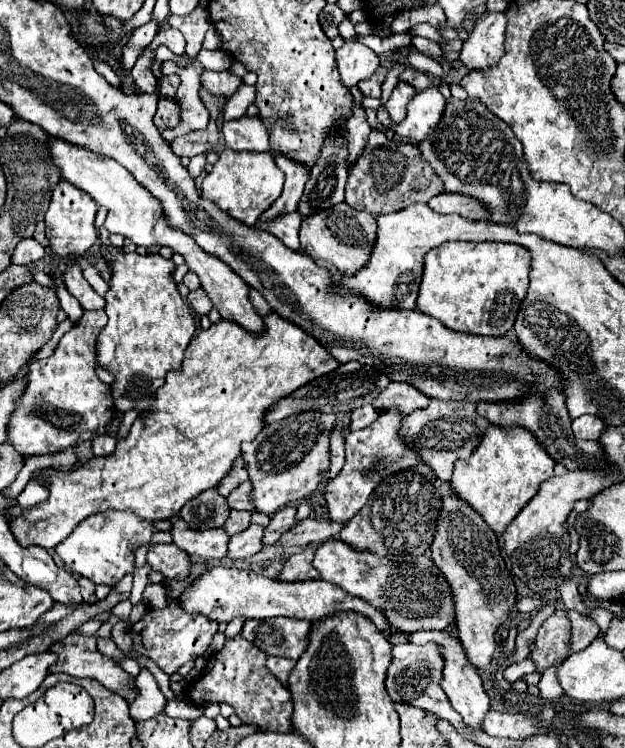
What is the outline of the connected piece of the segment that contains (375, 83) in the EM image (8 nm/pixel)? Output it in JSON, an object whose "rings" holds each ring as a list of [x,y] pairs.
{"rings":[[[380,65],[380,69],[368,81],[360,81],[358,89],[368,97],[380,97],[380,89],[382,89],[382,83],[386,79],[386,73],[388,73],[388,69],[384,65]]]}

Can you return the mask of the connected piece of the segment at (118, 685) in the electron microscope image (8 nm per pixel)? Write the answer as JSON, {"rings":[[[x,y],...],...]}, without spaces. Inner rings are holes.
{"rings":[[[72,633],[72,635],[68,635],[68,637],[60,639],[60,641],[54,641],[50,645],[50,651],[54,655],[58,655],[58,661],[50,667],[50,673],[68,673],[72,677],[90,677],[90,679],[96,679],[98,683],[102,683],[106,689],[122,695],[128,703],[136,699],[138,691],[132,693],[132,689],[136,687],[134,685],[134,677],[128,675],[116,661],[112,661],[112,659],[104,657],[102,653],[98,653],[96,651],[96,639],[94,637],[84,637],[84,635]],[[128,685],[132,685],[132,689],[128,689]]]}

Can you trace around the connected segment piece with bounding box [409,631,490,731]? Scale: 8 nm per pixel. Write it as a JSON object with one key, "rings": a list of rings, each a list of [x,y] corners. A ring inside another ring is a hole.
{"rings":[[[420,631],[420,633],[412,633],[409,637],[410,643],[416,645],[423,645],[428,641],[434,641],[438,645],[442,645],[442,653],[444,653],[444,659],[446,659],[446,665],[444,665],[444,679],[442,679],[442,689],[446,691],[448,699],[450,699],[450,705],[462,715],[462,721],[466,723],[468,729],[474,729],[474,731],[482,731],[484,729],[484,715],[488,713],[490,709],[490,697],[482,685],[482,679],[478,675],[476,669],[472,669],[472,665],[468,665],[466,657],[464,657],[464,651],[462,651],[462,645],[458,643],[458,639],[450,637],[448,633],[444,631]]]}

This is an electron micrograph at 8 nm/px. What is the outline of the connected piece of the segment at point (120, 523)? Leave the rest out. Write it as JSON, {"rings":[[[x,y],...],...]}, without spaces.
{"rings":[[[104,511],[78,523],[78,527],[56,545],[56,555],[64,561],[68,571],[78,573],[94,583],[116,585],[126,573],[132,571],[134,551],[142,545],[148,545],[154,533],[154,523],[140,519],[132,511]]]}

